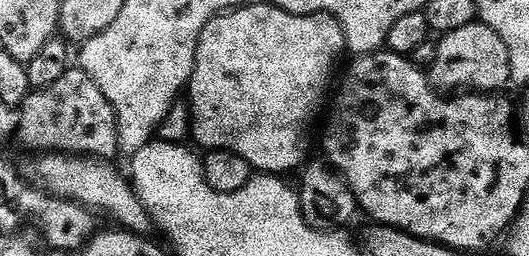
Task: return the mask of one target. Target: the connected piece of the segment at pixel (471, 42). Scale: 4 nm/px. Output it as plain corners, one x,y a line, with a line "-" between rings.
477,20
466,24
466,28
458,28
458,32
443,35
436,42
436,55
434,64
430,68
430,77
433,86
441,92
479,92
481,94
500,92
505,89
504,85
512,82
510,52
506,52
506,44
502,44
502,36
498,36
494,28

